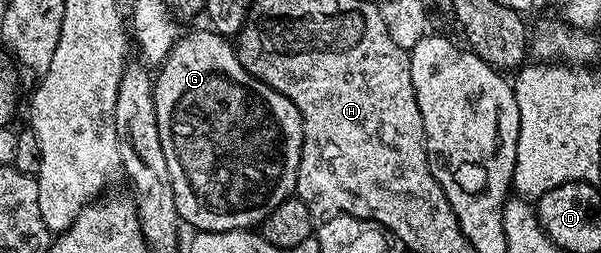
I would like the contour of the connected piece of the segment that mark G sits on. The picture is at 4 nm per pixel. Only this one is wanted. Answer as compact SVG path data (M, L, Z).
M204 27L196 33L187 33L178 38L171 46L162 65L158 66L153 77L155 90L153 91L153 103L155 104L155 115L157 131L161 139L161 151L165 151L165 167L169 167L169 179L173 183L173 199L179 212L180 222L192 225L192 230L204 233L227 233L230 229L240 231L250 230L258 226L264 218L276 209L286 197L292 196L295 191L295 180L297 179L297 167L301 159L301 147L303 146L303 124L297 107L285 95L273 91L265 83L261 83L239 62L236 46L222 33L212 31Z

